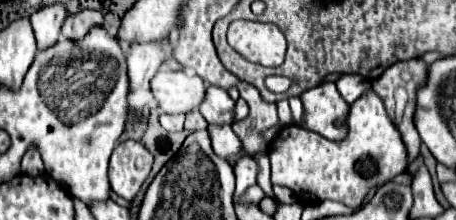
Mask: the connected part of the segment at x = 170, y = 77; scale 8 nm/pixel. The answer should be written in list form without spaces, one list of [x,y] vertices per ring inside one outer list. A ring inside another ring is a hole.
[[[189,69],[157,71],[151,79],[151,93],[163,113],[187,113],[203,101],[205,81]]]

